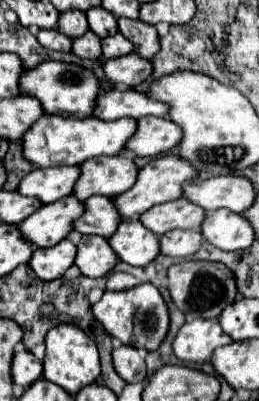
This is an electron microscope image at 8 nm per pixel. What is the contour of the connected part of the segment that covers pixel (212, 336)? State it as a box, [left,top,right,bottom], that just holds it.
[172,319,232,363]

